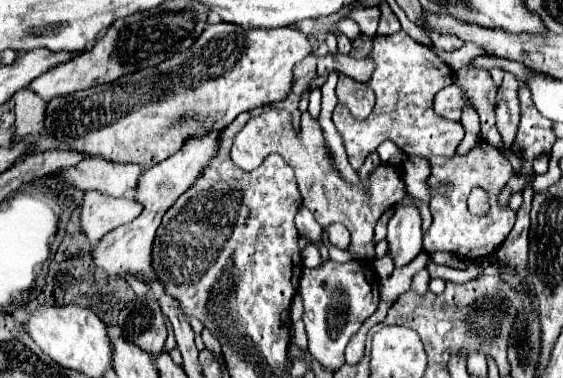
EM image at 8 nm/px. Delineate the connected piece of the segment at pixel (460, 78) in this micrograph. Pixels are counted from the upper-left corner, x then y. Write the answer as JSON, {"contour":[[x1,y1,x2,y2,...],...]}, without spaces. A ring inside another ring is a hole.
{"contour":[[463,67,463,69,455,71,453,83,469,97,471,105,473,105,475,111,479,113,483,139,489,141,489,143,495,143,497,149,503,149,501,135,499,135,497,129,495,129,495,113,493,113,497,85,493,83,489,71]]}

